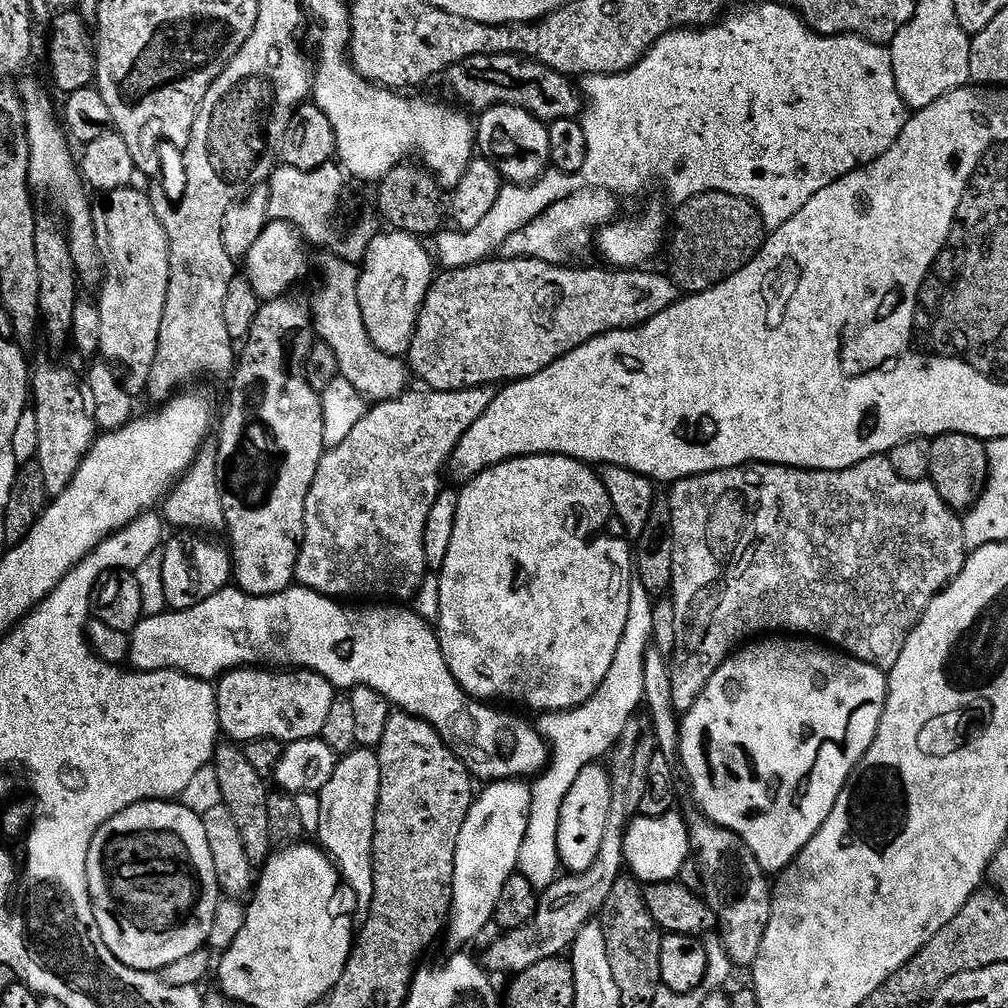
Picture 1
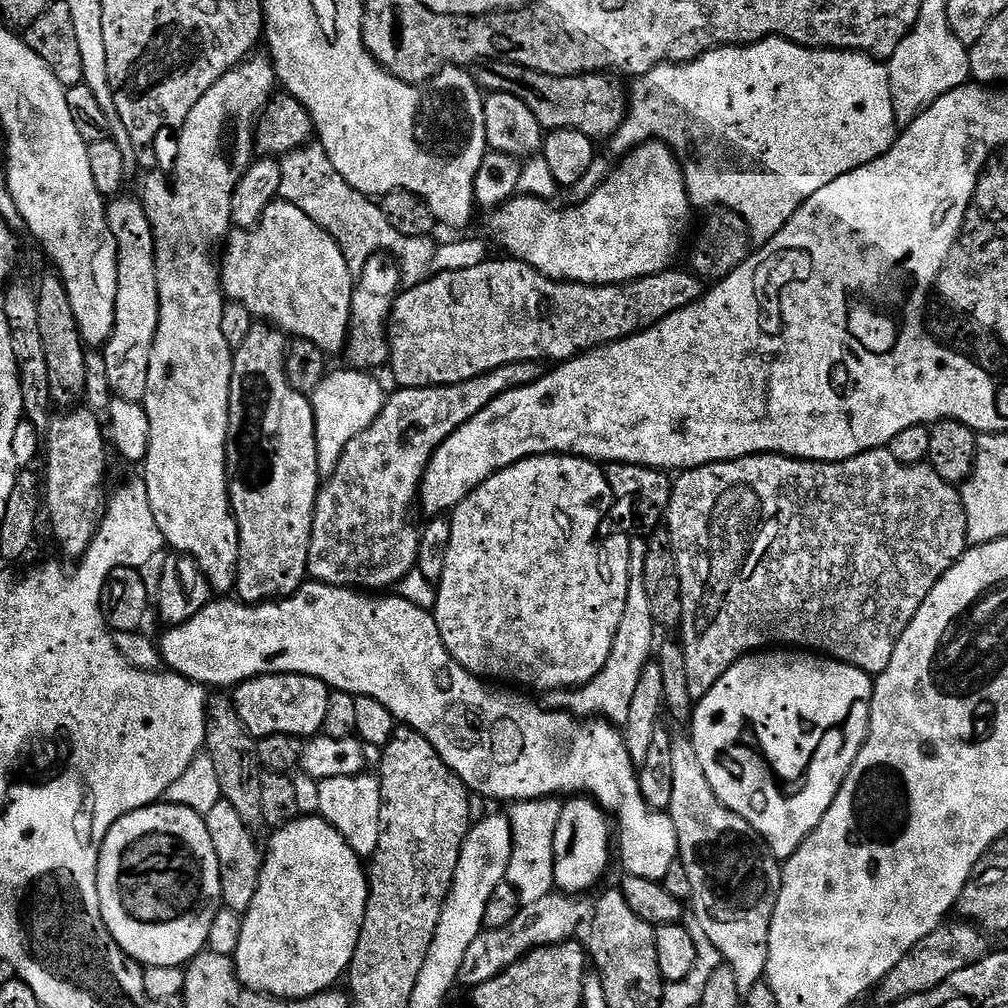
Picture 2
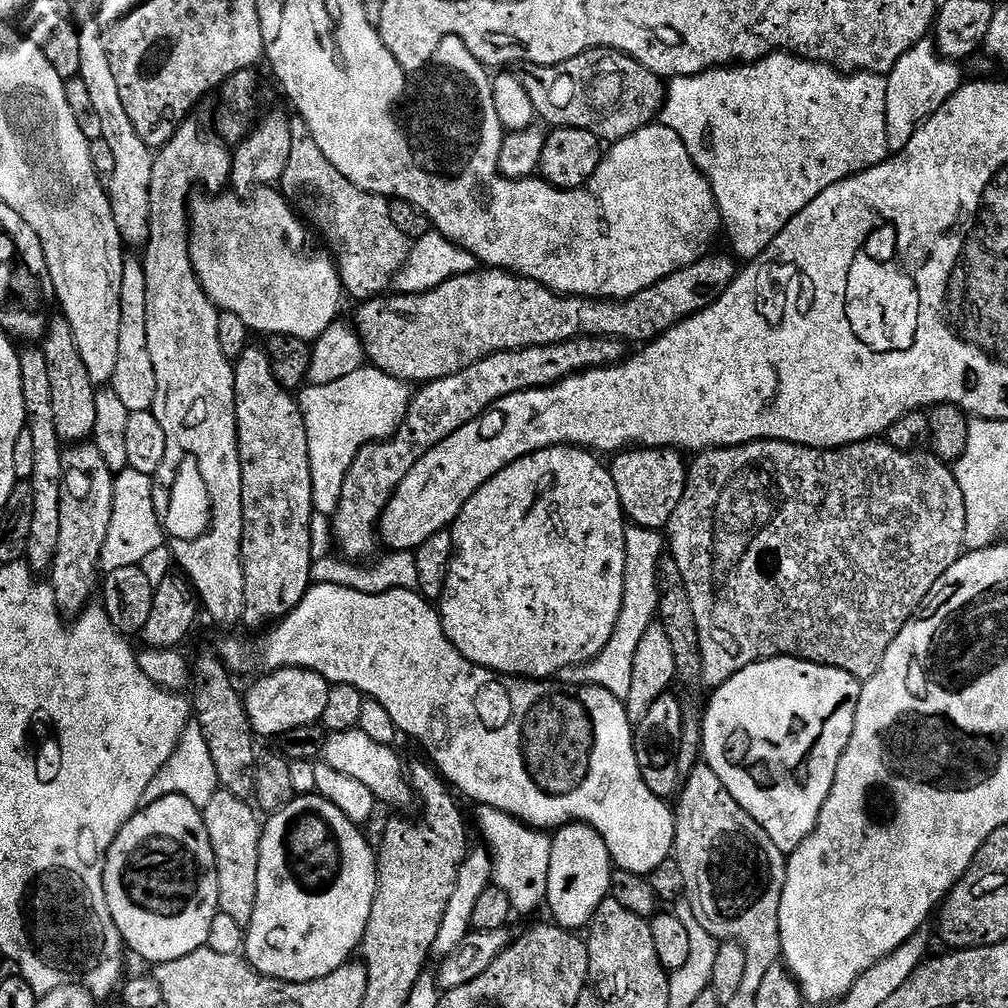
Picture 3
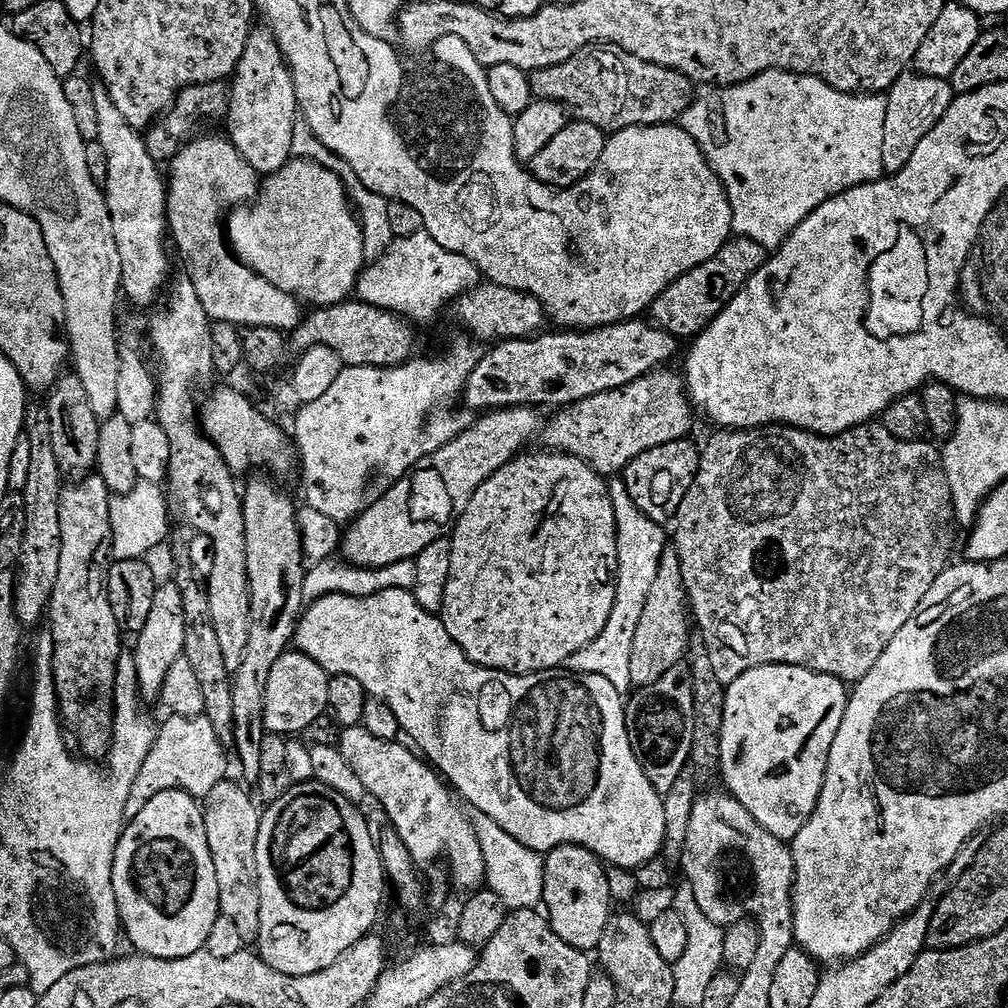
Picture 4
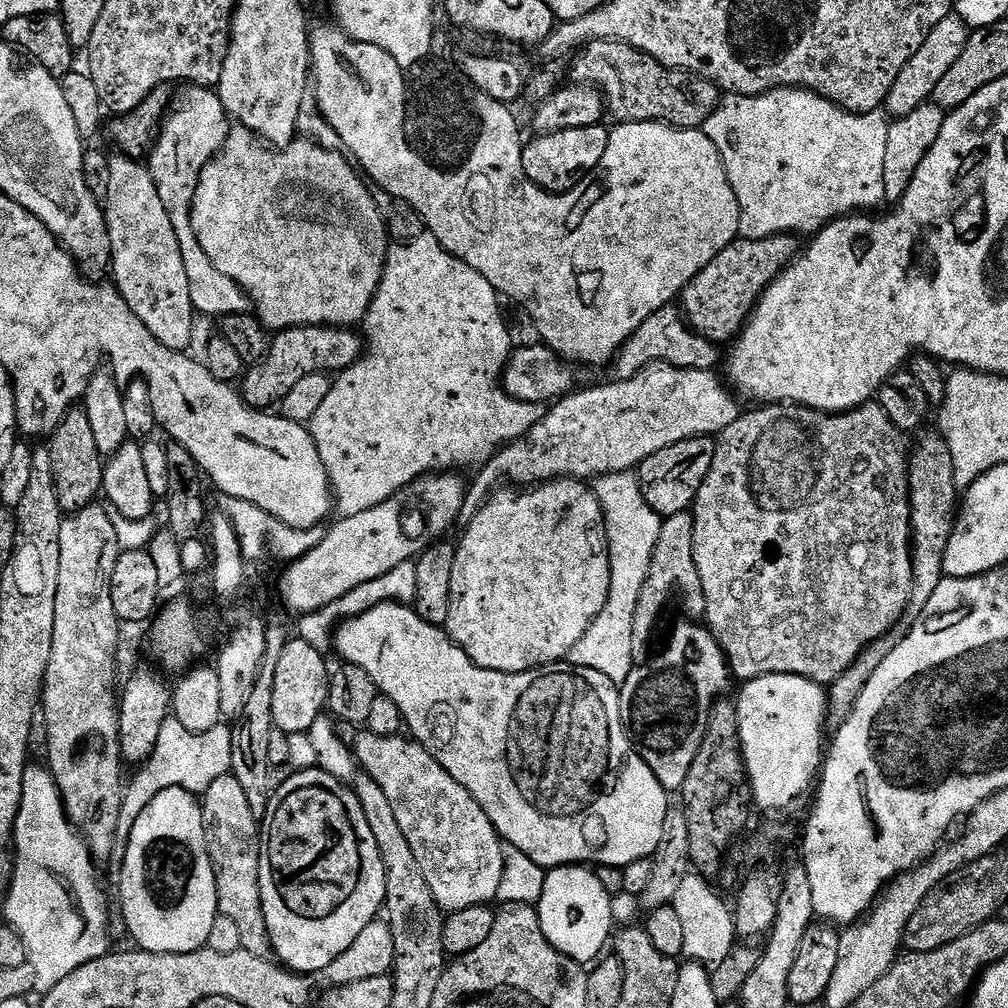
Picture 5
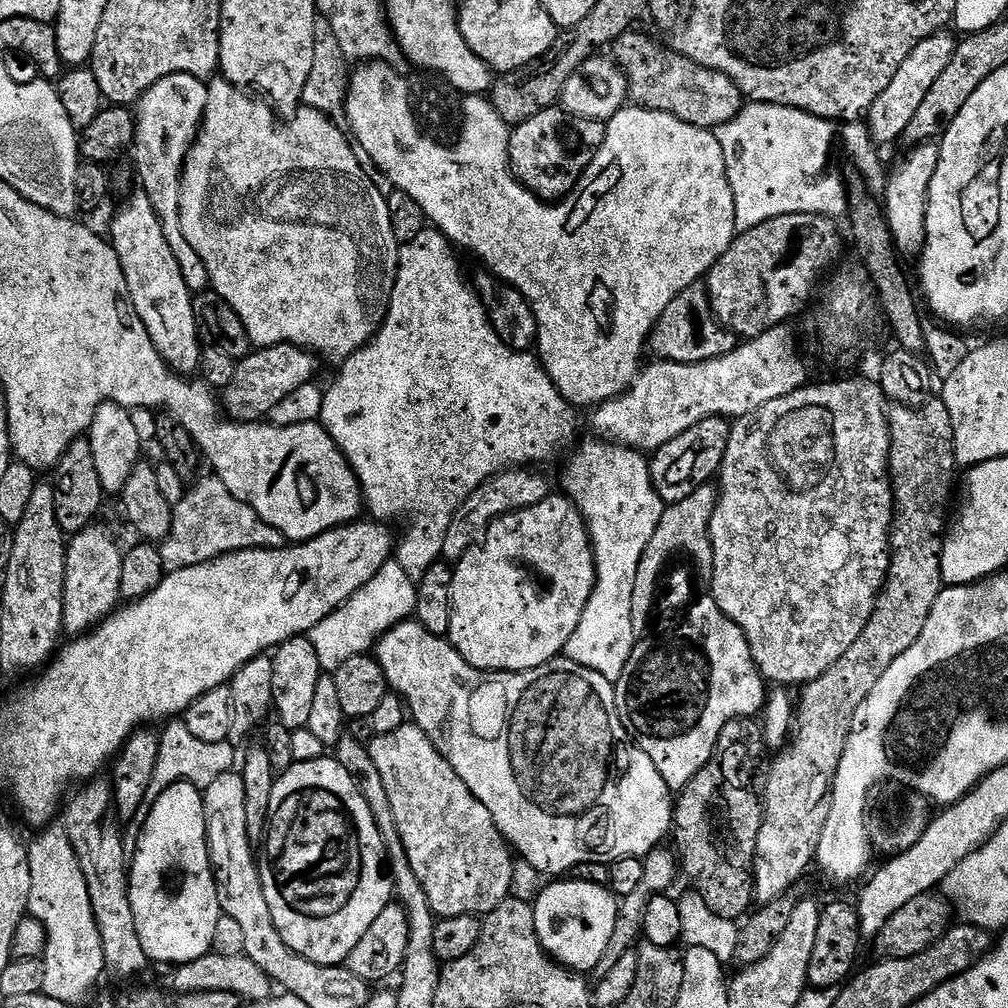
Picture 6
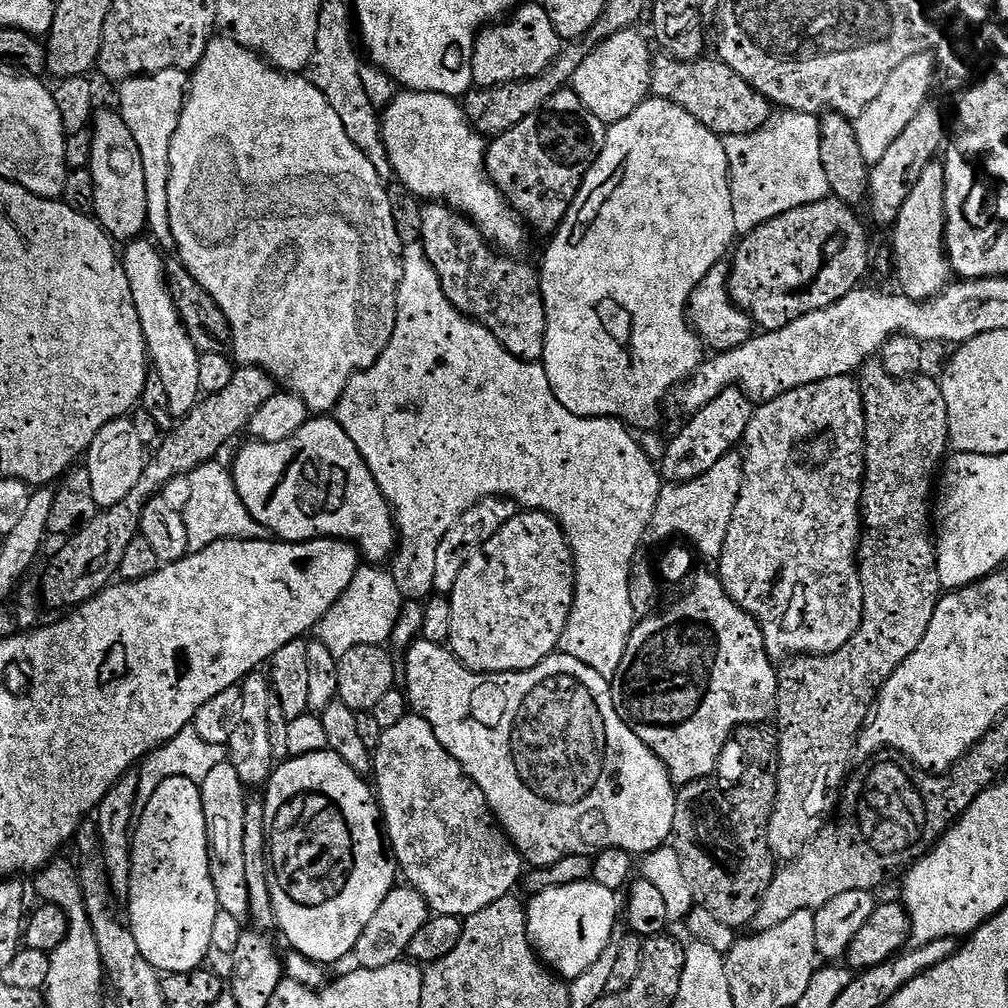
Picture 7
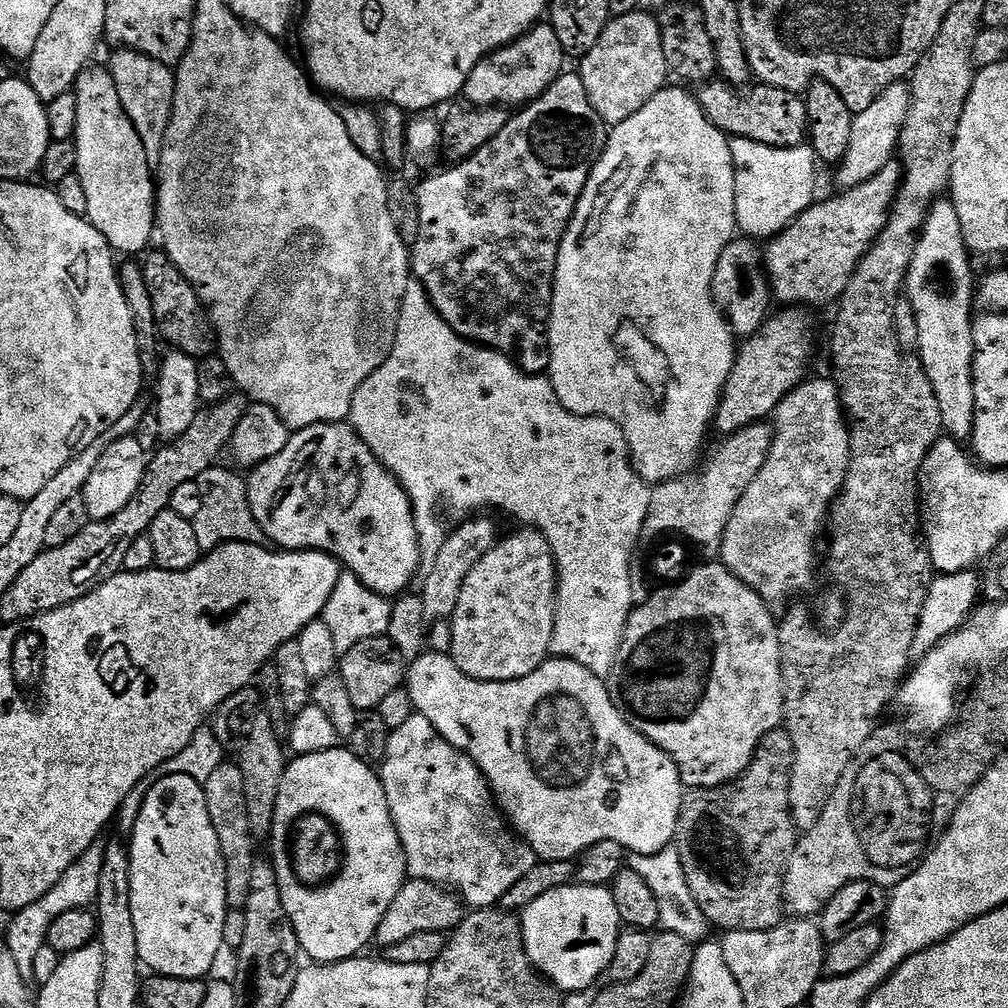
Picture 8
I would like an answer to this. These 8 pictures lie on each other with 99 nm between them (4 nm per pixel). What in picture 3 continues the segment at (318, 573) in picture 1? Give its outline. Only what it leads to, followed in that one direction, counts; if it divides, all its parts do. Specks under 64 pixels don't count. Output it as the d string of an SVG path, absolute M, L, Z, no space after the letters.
M581 338L578 340L567 340L550 346L534 346L533 348L519 348L518 350L506 350L495 352L486 358L482 358L474 366L466 366L458 374L450 374L441 380L430 380L413 395L412 402L408 406L408 413L396 433L387 440L375 444L368 444L354 458L346 478L342 482L341 500L338 502L337 510L330 517L332 521L332 534L335 547L339 555L346 561L364 562L376 552L378 548L378 525L380 516L386 510L394 490L410 474L414 462L422 458L438 442L442 442L454 430L466 426L474 418L478 418L490 405L506 398L510 394L529 392L535 388L548 388L559 380L565 380L567 376L575 376L578 372L586 372L589 368L603 368L609 364L618 364L625 359L625 345L621 341L611 338Z

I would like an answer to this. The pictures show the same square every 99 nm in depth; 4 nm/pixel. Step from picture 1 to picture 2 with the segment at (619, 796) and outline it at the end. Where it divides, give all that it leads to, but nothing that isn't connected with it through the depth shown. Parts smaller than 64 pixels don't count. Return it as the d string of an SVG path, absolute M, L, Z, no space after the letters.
M554 890L539 902L523 905L518 914L506 926L489 928L478 934L474 942L470 942L470 950L466 950L466 958L462 958L462 970L459 983L475 986L482 982L490 982L498 974L502 974L514 962L518 962L535 948L545 948L560 944L563 940L571 940L577 935L580 927L585 927L586 921L594 911L593 901L580 894L569 894Z

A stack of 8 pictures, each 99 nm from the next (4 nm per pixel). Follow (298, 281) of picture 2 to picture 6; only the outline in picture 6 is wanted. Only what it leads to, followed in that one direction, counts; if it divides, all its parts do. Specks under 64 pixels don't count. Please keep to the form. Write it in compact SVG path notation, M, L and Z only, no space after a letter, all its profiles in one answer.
M170 74L162 78L162 82L154 82L154 86L142 93L134 105L136 139L130 152L130 156L136 159L136 172L140 175L139 187L150 198L150 206L154 206L158 222L162 222L166 242L170 242L170 250L174 253L174 258L178 258L182 278L186 278L186 286L193 294L209 291L210 285L202 258L198 258L194 246L190 246L190 242L186 242L186 234L182 234L180 199L184 163L192 149L192 143L200 133L207 101L208 84L194 78L194 74Z

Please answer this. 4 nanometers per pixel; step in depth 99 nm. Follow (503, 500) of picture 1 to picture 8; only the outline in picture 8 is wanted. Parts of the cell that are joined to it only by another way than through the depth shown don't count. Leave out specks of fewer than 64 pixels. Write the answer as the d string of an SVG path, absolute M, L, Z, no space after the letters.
M527 526L513 536L497 539L495 546L466 574L458 606L450 617L454 630L452 661L475 680L517 680L534 674L550 656L550 642L556 621L556 559L550 542L535 528Z

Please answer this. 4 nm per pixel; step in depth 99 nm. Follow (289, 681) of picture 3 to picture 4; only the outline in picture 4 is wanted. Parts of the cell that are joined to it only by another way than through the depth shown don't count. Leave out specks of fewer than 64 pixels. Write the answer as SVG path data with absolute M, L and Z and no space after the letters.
M289 650L278 658L270 679L266 682L266 714L264 726L269 733L285 738L301 734L315 721L328 712L328 695L330 677L325 668L318 666L314 658L310 658L299 650Z

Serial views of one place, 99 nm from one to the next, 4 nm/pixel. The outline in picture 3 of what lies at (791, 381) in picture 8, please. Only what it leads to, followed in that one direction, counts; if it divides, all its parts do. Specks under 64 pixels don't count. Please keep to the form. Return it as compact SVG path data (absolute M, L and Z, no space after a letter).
M630 448L611 459L609 472L618 490L620 505L635 527L656 531L667 527L686 490L689 465L683 459L679 451L665 448Z

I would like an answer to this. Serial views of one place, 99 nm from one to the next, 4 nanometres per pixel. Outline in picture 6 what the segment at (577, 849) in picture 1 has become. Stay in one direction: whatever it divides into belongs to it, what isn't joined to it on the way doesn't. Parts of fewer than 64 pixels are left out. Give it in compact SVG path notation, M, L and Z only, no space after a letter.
M560 878L549 884L552 884L549 888L548 885L541 887L540 895L534 901L534 926L538 930L540 945L556 963L565 968L580 974L591 973L610 943L610 934L614 934L617 897L607 887L577 878Z

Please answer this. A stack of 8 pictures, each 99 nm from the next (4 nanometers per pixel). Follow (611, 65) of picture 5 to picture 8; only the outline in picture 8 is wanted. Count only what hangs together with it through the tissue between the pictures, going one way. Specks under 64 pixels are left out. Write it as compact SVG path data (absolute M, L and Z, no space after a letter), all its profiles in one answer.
M713 78L699 85L698 99L706 118L710 118L710 122L714 122L714 126L718 126L718 130L729 138L753 140L775 148L790 148L805 143L808 115L803 95L762 83L741 90L723 78Z

